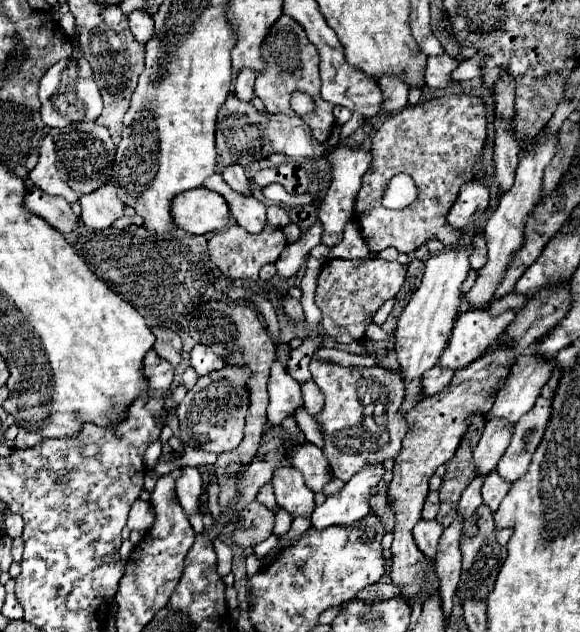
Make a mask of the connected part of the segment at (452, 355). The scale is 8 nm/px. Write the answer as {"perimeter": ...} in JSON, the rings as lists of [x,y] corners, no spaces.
{"perimeter":[[[470,309],[468,313],[462,313],[454,323],[454,331],[446,351],[442,353],[440,365],[462,369],[462,365],[478,359],[492,345],[498,333],[512,323],[514,315],[516,313],[512,309],[500,315],[492,315],[488,309]]]}

